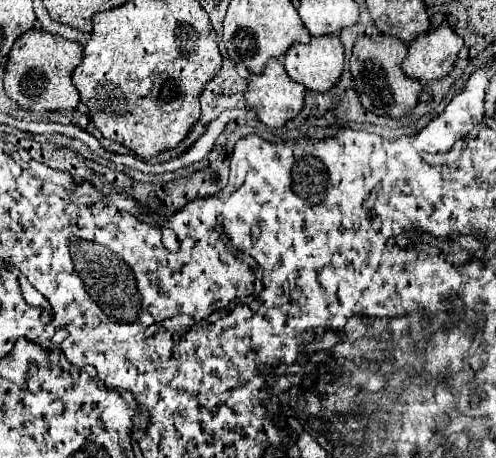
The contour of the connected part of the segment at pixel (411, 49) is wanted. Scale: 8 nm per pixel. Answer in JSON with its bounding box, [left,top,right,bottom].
[404,26,464,82]

